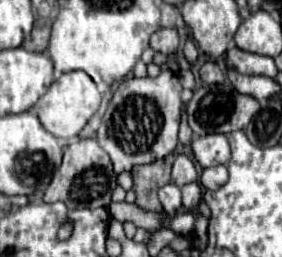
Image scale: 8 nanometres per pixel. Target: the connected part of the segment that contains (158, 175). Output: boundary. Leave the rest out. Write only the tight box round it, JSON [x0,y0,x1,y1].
[132,154,174,212]

